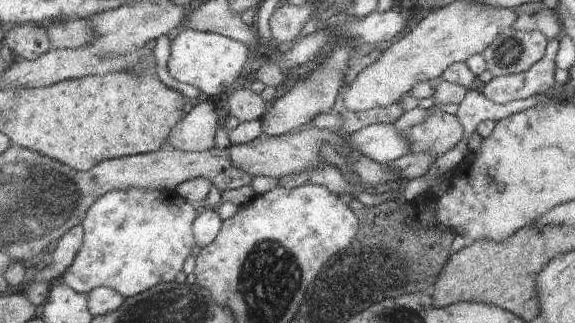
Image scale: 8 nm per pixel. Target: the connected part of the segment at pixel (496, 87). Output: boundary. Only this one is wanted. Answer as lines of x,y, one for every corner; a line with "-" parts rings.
557,38
548,40
543,56
525,72
492,77
489,82
478,84
477,90
489,102
498,105
549,92
557,85
553,79
557,48

